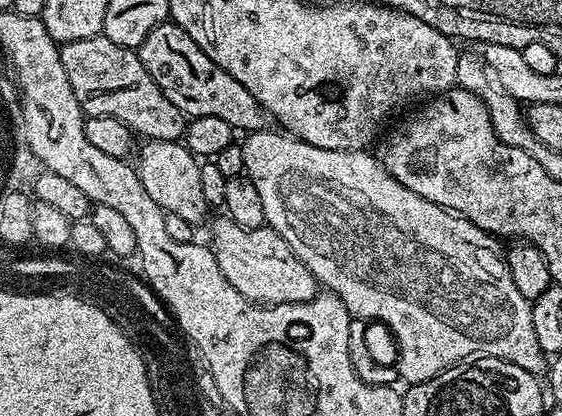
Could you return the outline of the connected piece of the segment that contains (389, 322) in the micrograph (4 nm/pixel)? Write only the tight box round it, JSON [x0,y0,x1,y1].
[242,130,546,384]

